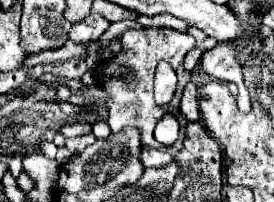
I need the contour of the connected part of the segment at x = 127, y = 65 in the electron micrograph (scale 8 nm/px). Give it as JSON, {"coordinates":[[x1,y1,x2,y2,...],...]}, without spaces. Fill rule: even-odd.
{"coordinates":[[154,27,154,29,128,29,124,35,122,35,122,51,120,55,108,59,108,61,100,61,96,65,96,79,100,83,100,87,106,91,106,113,108,113,108,123,112,123,112,129,120,129,124,125,134,125,138,129,142,129,141,143,145,147,164,149,172,155,176,155,180,149,182,149,182,141,184,141,184,135,186,135,186,119,182,119,180,111,178,111,178,101,180,101,180,95,184,91,184,87,190,83,192,79,192,73,184,69,184,57,186,53,196,45,196,39,188,33,180,33,176,29,166,29,166,27],[158,61,168,61,176,75,178,75,178,85,176,85,176,95,172,99,172,103,168,105,168,109,158,109,154,105,154,99,152,99,152,85,154,85,154,71,150,69,156,69],[128,79,134,79,136,81,136,87,134,89,128,89],[164,113,172,113,178,121,180,121,180,135,176,139,176,143,166,147,166,145,160,145,154,139,154,125,156,121,164,115]]}

